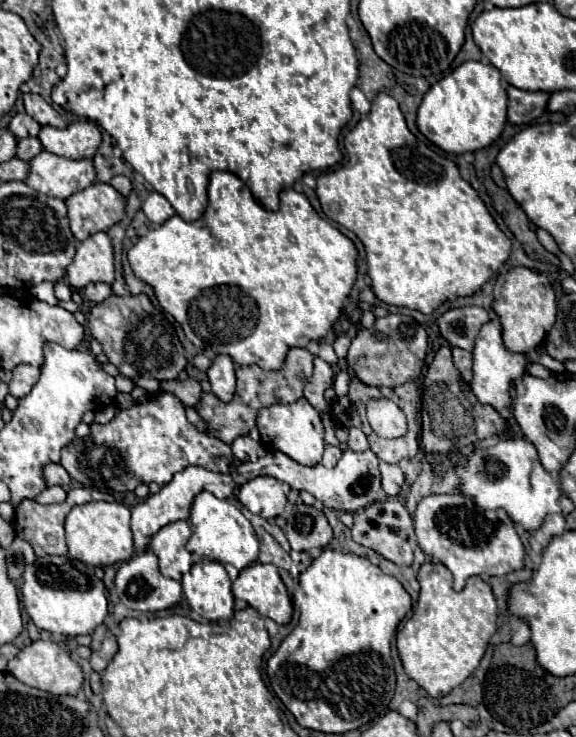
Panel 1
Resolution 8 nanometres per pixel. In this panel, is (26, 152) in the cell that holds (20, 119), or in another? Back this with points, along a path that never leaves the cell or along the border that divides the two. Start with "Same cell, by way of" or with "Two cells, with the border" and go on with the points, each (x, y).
Two cells, with the border (18, 140), (24, 139), (25, 137), (38, 136)

